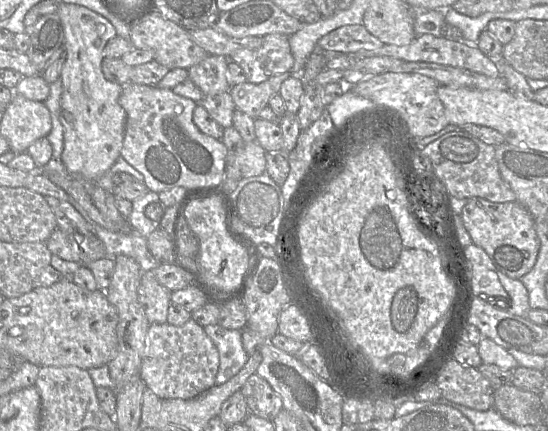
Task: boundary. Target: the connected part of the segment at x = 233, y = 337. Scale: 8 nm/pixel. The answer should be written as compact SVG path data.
M214 324L205 326L204 331L219 353L215 385L224 384L243 368L249 357L243 348L241 330L226 329Z

